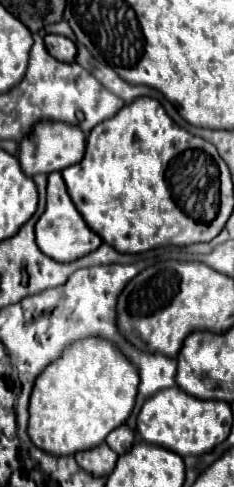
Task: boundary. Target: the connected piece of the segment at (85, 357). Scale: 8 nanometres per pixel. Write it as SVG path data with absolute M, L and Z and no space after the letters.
M99 338L77 340L35 380L27 434L39 450L53 456L73 456L97 448L113 428L125 424L129 418L137 386L139 376L135 366L115 344Z

